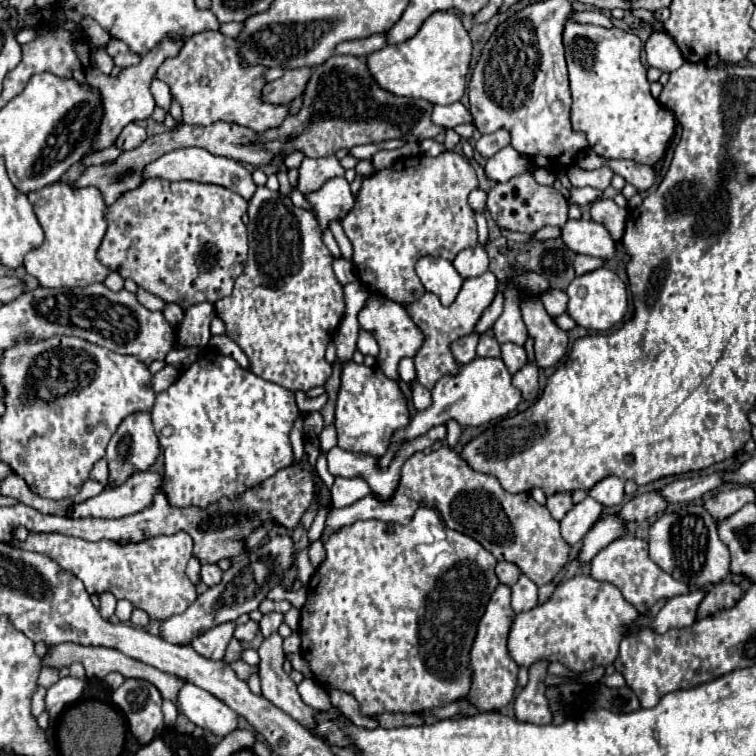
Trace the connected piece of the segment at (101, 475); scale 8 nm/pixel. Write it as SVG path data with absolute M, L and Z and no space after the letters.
M102 458L100 462L96 462L96 466L92 468L92 472L90 472L90 478L92 480L96 480L96 482L100 482L102 486L108 486L108 480L110 480L110 474L108 474L108 464L106 464L106 460Z

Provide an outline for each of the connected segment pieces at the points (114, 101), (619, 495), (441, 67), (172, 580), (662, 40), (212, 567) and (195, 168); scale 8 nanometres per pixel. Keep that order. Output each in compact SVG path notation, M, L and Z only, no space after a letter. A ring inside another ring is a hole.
M164 38L164 42L160 42L160 46L154 46L148 54L144 54L144 58L138 66L124 68L120 72L120 76L116 76L116 78L102 74L98 68L92 68L92 70L86 72L86 80L100 90L102 100L104 100L104 118L102 118L102 124L100 124L98 138L94 142L96 150L112 146L126 124L146 120L146 118L152 116L152 112L156 108L156 102L152 98L152 92L150 92L150 82L154 78L154 72L164 62L164 58L174 58L182 50L182 44L184 44L184 38L180 38L180 42L172 42L172 38Z
M616 476L602 478L590 488L590 496L596 498L602 506L616 506L624 500L624 480Z
M434 12L418 34L402 44L388 44L366 58L374 80L388 92L408 98L424 98L432 104L458 102L466 90L466 74L472 60L472 40L454 12Z
M184 532L172 536L156 536L144 542L88 542L64 534L34 534L26 542L9 542L24 550L44 552L54 558L64 570L80 578L90 594L112 592L118 600L132 602L134 608L144 610L152 620L164 620L184 612L196 600L196 588L184 574L186 562L192 556L192 538Z
M654 32L646 42L646 64L662 72L674 72L684 64L684 58L668 34Z
M202 564L202 570L200 570L200 578L204 584L208 586L214 586L222 580L222 570L216 566L216 564Z
M180 148L180 150L172 150L168 154L160 156L158 160L150 162L142 170L142 180L148 180L148 178L164 178L164 180L170 180L170 182L176 182L176 180L196 180L196 182L218 184L218 186L224 186L224 188L240 194L246 200L250 200L254 190L256 190L256 184L252 182L252 174L242 164L238 164L236 160L224 158L224 156L210 154L204 148Z

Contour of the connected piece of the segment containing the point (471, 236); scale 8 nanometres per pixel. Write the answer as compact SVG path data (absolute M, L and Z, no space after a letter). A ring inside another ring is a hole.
M448 150L438 154L436 158L424 154L400 158L392 168L374 172L372 176L364 178L356 204L342 222L342 228L354 248L352 262L358 280L368 286L368 290L382 294L398 304L420 300L426 290L414 272L414 264L418 262L418 258L440 256L452 262L460 250L474 248L478 244L474 210L468 206L468 194L474 188L478 188L476 170L466 158Z

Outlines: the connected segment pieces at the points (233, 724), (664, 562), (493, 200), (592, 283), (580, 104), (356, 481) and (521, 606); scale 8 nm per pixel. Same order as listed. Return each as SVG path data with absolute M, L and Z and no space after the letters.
M184 684L178 694L182 712L200 728L210 730L214 736L224 738L238 728L238 714L214 694L198 688L196 684Z
M688 502L674 512L666 512L660 516L648 530L648 544L650 544L650 558L670 576L676 580L686 582L688 586L706 588L710 584L722 582L730 572L730 554L728 546L718 538L716 522L694 502Z
M530 172L520 174L504 184L496 184L488 192L486 206L490 216L496 220L500 228L508 228L516 232L532 234L542 226L564 226L564 222L568 220L568 200L562 196L562 192L552 186L538 184Z
M598 268L588 274L576 276L570 282L566 294L568 294L568 316L578 326L582 326L586 330L596 330L596 332L610 330L616 322L620 322L626 312L626 306L628 306L624 282L616 276L616 272L612 272L608 268Z
M566 22L564 26L564 48L570 72L570 92L572 92L572 128L584 132L588 146L604 158L630 158L640 164L654 166L666 152L666 146L674 134L674 114L660 106L660 102L650 94L650 82L646 78L646 66L642 64L642 40L632 32L618 26L604 28L594 24Z
M336 478L332 486L332 506L344 508L368 494L368 482L362 478Z
M522 576L514 586L512 586L512 608L514 612L526 612L532 610L538 604L538 586Z

